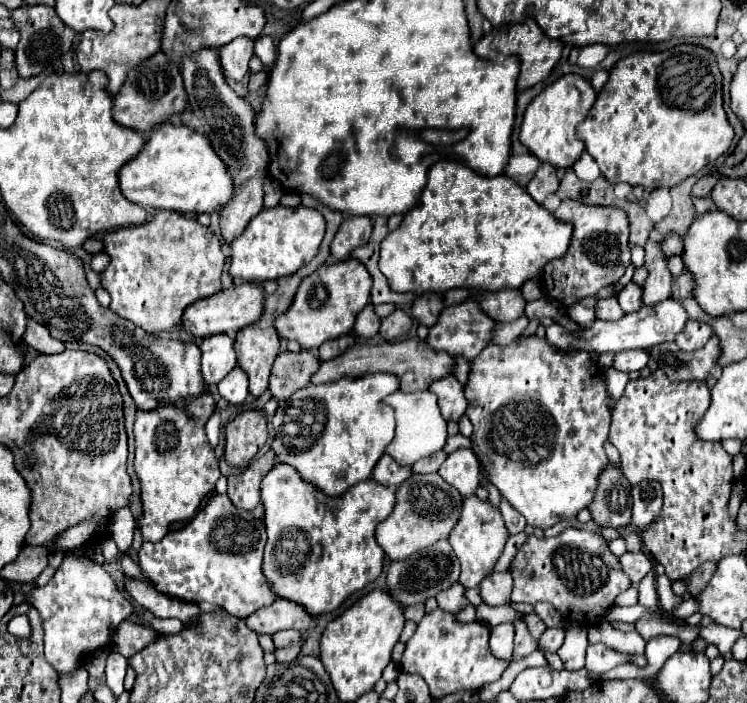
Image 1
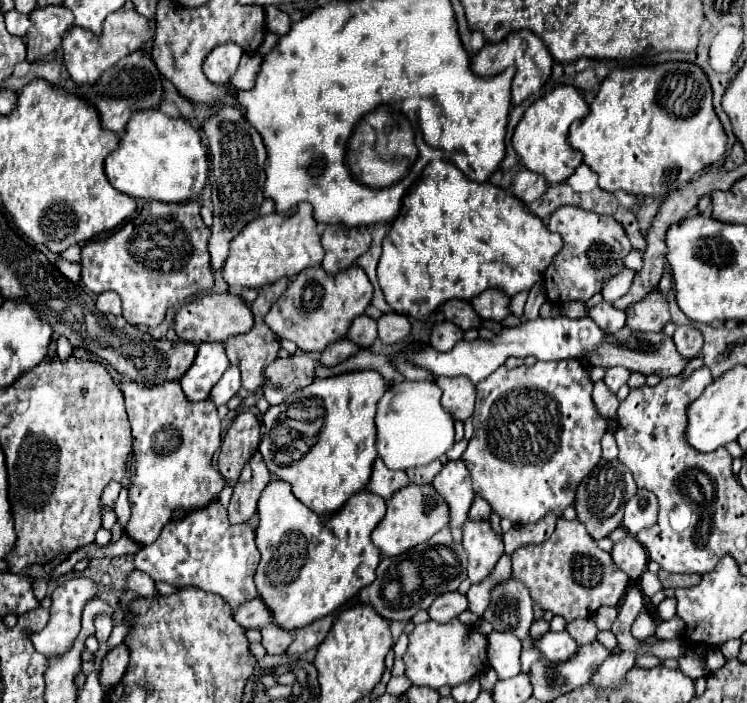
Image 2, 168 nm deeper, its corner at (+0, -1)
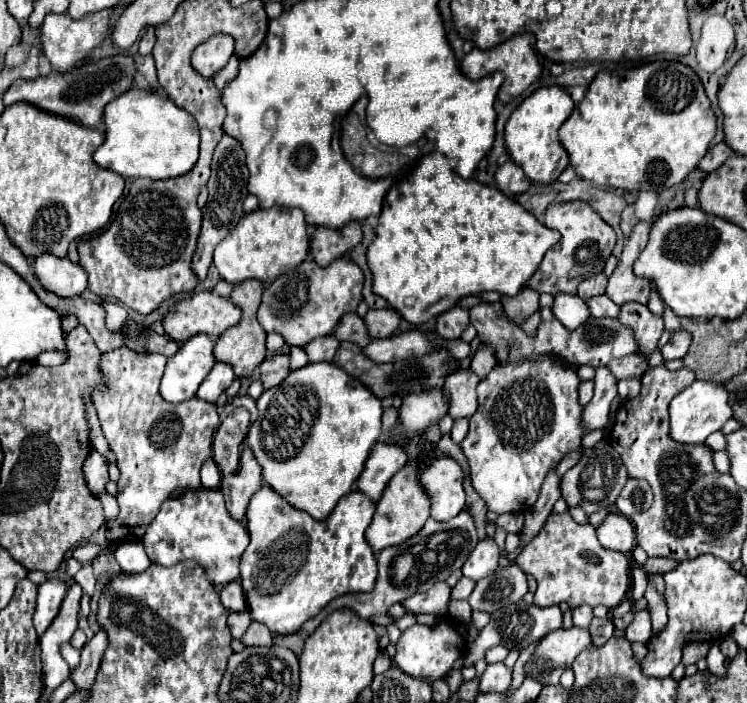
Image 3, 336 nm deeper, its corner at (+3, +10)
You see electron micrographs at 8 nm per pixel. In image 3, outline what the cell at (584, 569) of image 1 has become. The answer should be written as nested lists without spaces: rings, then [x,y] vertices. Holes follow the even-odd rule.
[[[568,511],[550,513],[538,537],[526,545],[516,563],[538,581],[534,603],[538,607],[568,603],[570,609],[578,605],[606,605],[614,609],[620,605],[630,589],[630,559],[624,553],[604,549],[592,525],[580,525]]]

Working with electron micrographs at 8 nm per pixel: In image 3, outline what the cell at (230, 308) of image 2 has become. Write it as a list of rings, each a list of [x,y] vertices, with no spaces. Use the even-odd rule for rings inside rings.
[[[196,291],[190,297],[180,299],[174,307],[170,307],[168,315],[164,317],[164,331],[168,337],[176,339],[178,343],[184,343],[186,339],[190,339],[192,335],[204,333],[212,339],[220,337],[228,327],[236,325],[240,321],[242,313],[238,305],[232,305],[230,299],[216,295],[214,291]]]

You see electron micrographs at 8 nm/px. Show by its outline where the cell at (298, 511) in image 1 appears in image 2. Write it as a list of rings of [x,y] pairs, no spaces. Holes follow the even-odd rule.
[[[271,480],[259,498],[257,512],[259,526],[255,530],[255,544],[261,552],[261,562],[255,572],[255,586],[263,604],[267,604],[267,610],[271,612],[271,622],[275,626],[293,632],[311,624],[313,620],[325,618],[375,580],[375,568],[379,566],[381,552],[373,546],[371,532],[385,516],[383,498],[363,490],[351,496],[341,512],[333,516],[319,516],[311,512],[305,504],[301,504],[293,496],[291,488],[287,488],[287,484],[283,484],[281,480]]]

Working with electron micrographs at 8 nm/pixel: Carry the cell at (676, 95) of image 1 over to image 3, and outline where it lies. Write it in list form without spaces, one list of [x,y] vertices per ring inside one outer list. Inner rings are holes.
[[[668,61],[646,63],[646,65],[640,65],[640,67],[634,67],[634,69],[626,69],[622,73],[600,71],[594,77],[594,81],[590,83],[584,101],[578,103],[576,111],[572,111],[572,115],[564,121],[564,125],[558,131],[558,139],[564,145],[564,149],[568,151],[568,155],[570,155],[570,165],[586,181],[604,185],[604,187],[612,187],[612,189],[626,189],[626,191],[644,191],[646,189],[646,191],[654,191],[654,193],[658,193],[660,189],[668,189],[668,187],[674,187],[674,185],[682,183],[686,179],[686,175],[690,171],[694,171],[696,165],[698,165],[698,161],[706,155],[706,151],[708,151],[714,135],[716,135],[716,115],[710,109],[710,101],[708,101],[708,97],[704,93],[704,87],[702,87],[698,75],[688,65],[682,65],[680,61],[676,61],[676,63],[668,63]]]

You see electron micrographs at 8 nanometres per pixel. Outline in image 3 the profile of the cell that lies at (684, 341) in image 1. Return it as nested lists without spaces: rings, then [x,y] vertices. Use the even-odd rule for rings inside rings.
[[[676,331],[676,333],[672,333],[670,341],[660,351],[662,351],[666,361],[682,359],[684,353],[688,353],[688,345],[690,343],[692,343],[692,335],[688,331]]]

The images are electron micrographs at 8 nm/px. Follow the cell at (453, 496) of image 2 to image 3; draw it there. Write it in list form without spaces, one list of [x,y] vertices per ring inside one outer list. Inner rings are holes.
[[[438,457],[436,461],[432,461],[424,469],[424,473],[420,473],[420,483],[432,497],[432,519],[448,521],[448,519],[456,517],[460,511],[464,511],[464,507],[466,507],[466,493],[462,487],[464,475],[462,475],[460,465],[452,457]]]

